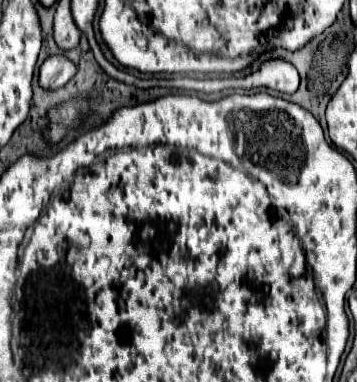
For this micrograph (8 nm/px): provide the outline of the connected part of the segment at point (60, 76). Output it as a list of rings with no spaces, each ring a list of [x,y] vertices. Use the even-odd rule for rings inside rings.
[[[63,55],[49,57],[39,69],[39,85],[43,89],[59,89],[69,79],[73,79],[75,73],[77,73],[77,67],[67,57]]]

